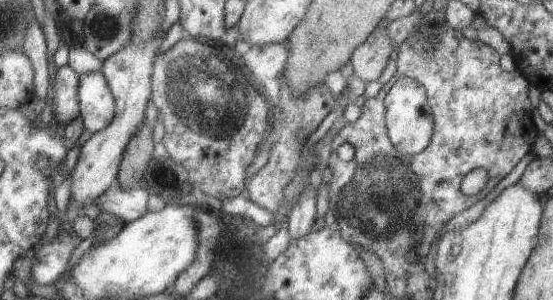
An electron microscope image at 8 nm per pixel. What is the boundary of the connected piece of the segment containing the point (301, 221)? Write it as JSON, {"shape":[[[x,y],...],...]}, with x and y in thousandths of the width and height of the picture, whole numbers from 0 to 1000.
{"shape":[[[548,620],[548,640],[541,640],[537,673],[530,680],[519,713],[519,773],[524,800],[552,787],[562,770],[570,733],[571,640],[561,620]]]}

